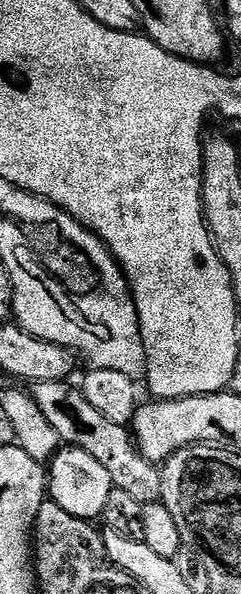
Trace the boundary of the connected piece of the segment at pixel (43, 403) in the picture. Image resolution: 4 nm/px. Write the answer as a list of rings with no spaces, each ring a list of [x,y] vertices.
[[[67,381],[57,383],[37,383],[30,390],[31,397],[41,407],[41,415],[53,423],[60,442],[72,449],[84,449],[109,471],[109,479],[114,488],[127,492],[132,499],[143,506],[161,498],[161,469],[156,462],[145,459],[139,446],[135,444],[132,430],[121,423],[113,423],[96,411],[89,399],[85,399],[82,388],[71,386]]]

